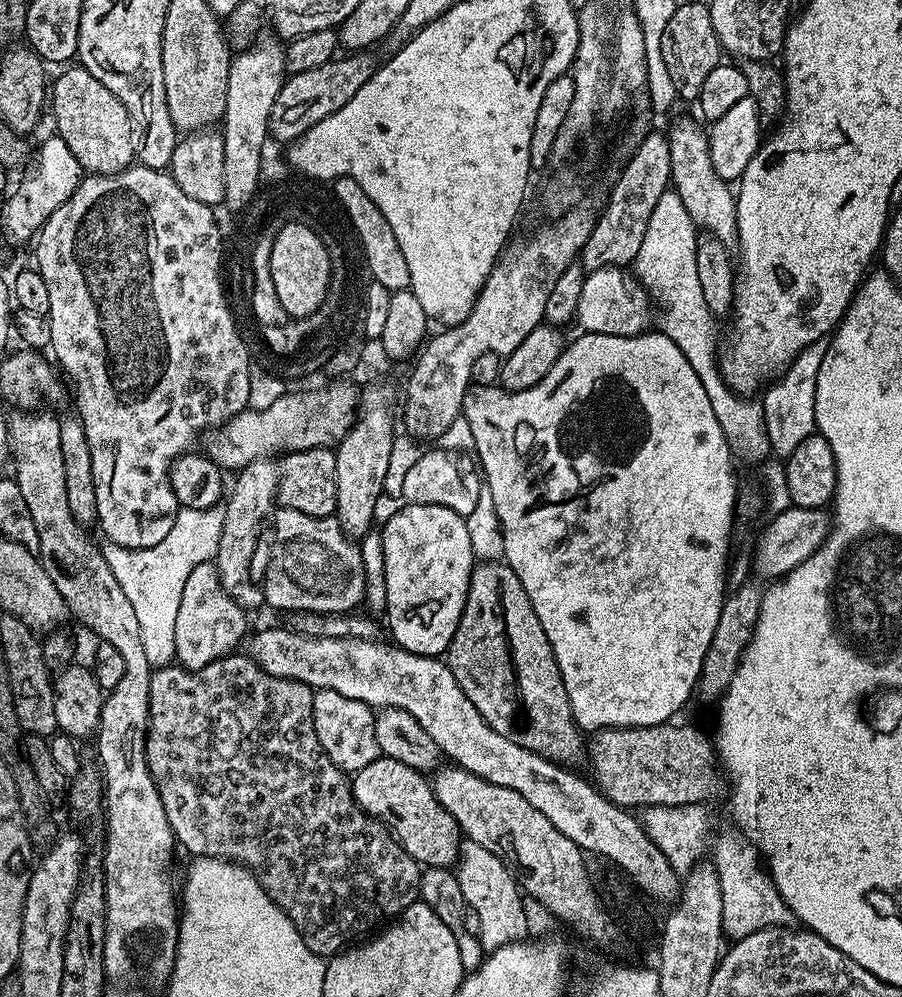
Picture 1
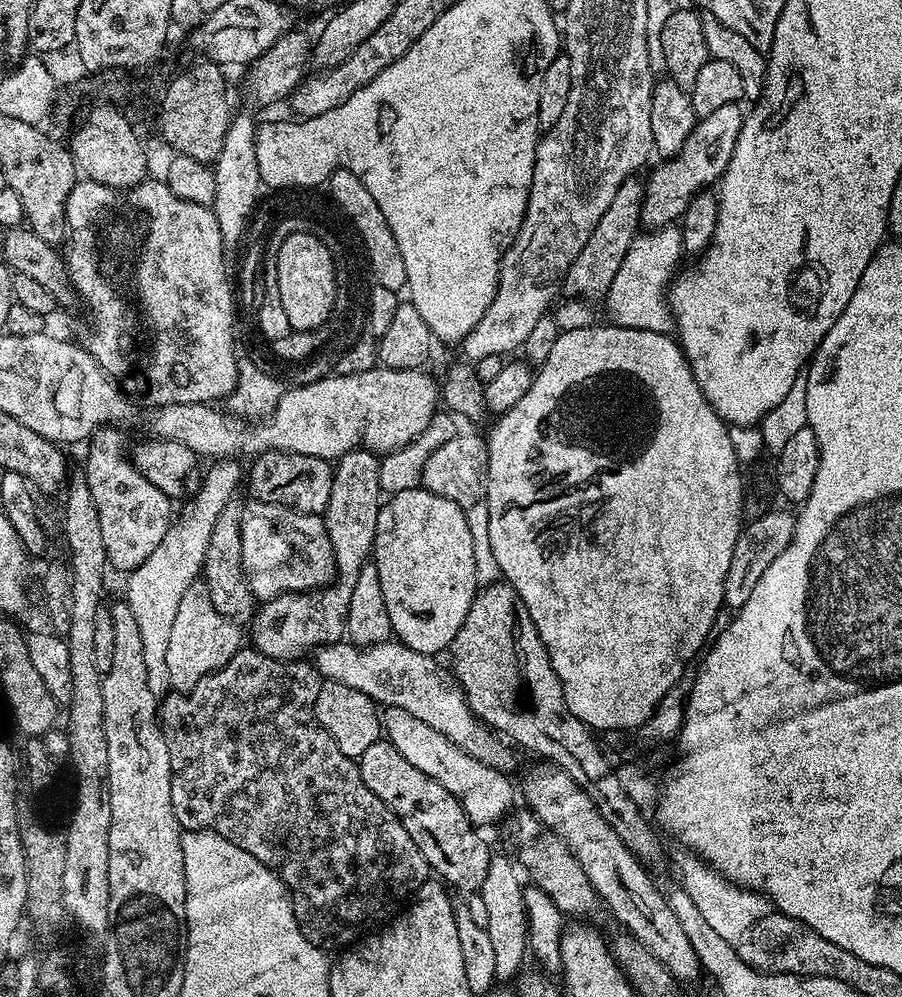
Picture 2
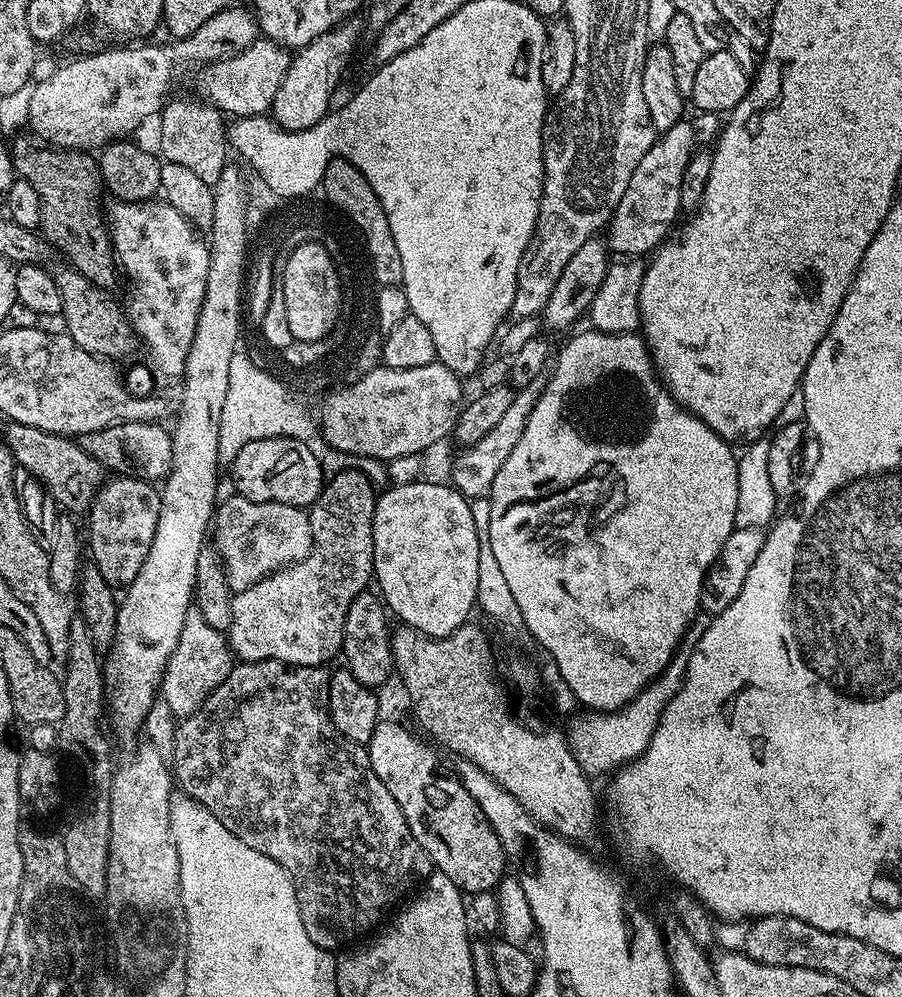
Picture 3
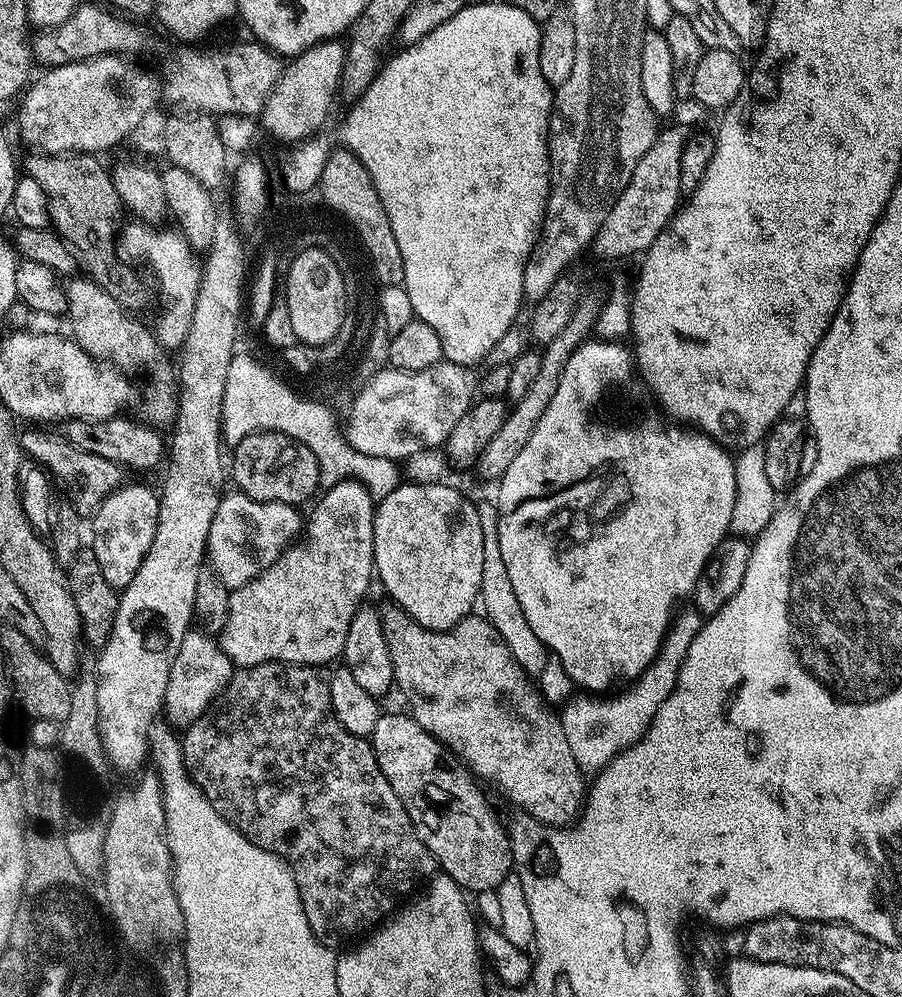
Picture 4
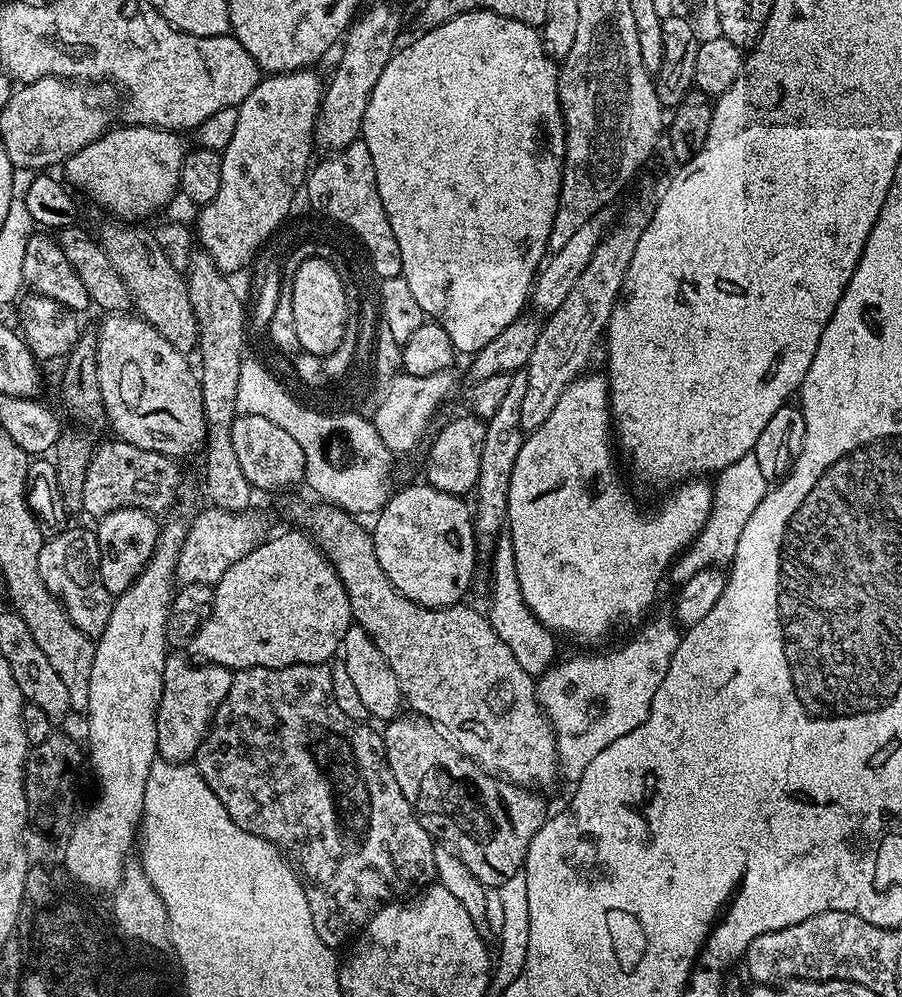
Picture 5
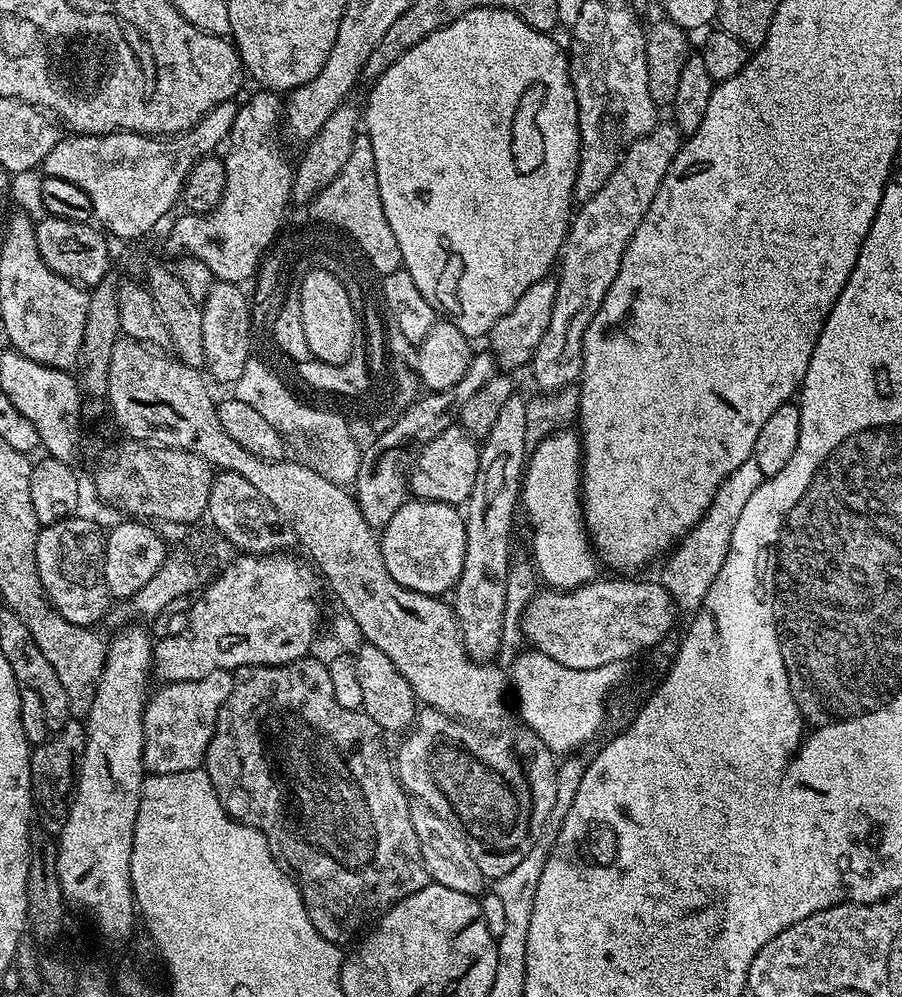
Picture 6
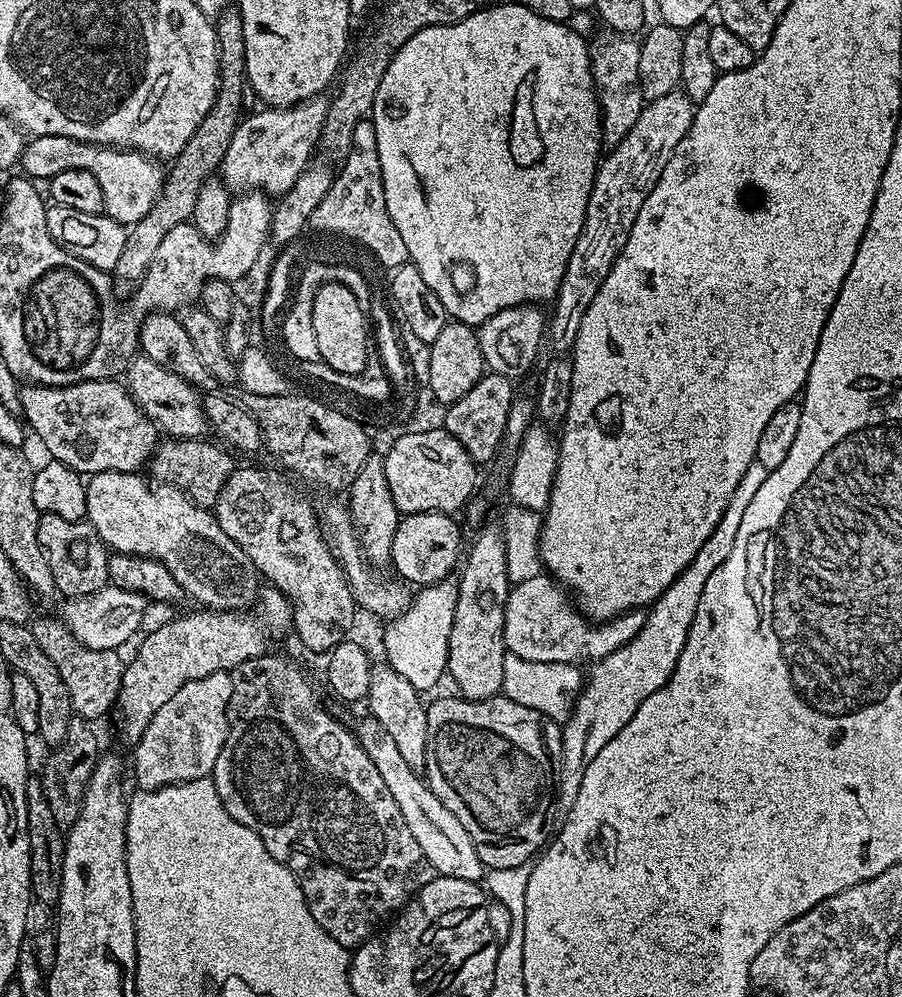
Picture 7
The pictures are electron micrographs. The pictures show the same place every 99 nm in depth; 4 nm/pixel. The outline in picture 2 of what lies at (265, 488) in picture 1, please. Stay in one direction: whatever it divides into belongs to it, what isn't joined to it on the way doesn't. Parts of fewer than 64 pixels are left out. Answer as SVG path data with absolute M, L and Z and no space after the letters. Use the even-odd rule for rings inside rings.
M233 502L218 514L218 522L214 522L214 531L210 533L210 544L206 546L206 558L202 569L202 579L206 590L210 590L210 602L214 602L214 610L227 620L235 620L241 626L251 625L256 615L258 601L248 588L248 577L242 566L242 538L240 537L239 503Z

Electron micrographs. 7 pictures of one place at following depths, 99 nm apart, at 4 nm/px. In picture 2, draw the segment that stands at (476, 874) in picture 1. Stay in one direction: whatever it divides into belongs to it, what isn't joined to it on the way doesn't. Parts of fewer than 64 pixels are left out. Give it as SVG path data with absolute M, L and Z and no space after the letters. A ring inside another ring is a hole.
M494 854L490 867L483 879L478 893L482 897L487 909L487 934L490 937L490 946L493 947L494 964L497 979L511 981L521 969L521 962L526 954L527 919L523 904L523 883L518 878L515 863L504 856Z

